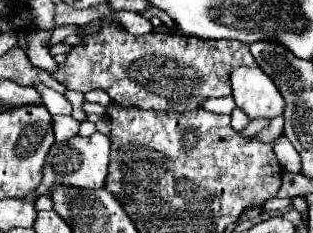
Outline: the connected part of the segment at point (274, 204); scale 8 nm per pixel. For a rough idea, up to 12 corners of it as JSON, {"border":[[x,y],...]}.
{"border":[[273,198],[263,206],[270,213],[288,207],[292,198]]}

